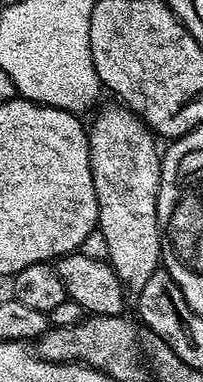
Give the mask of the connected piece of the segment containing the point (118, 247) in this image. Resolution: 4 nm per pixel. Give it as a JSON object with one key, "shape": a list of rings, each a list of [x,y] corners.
{"shape":[[[112,102],[90,123],[87,128],[89,137],[89,161],[91,162],[91,178],[95,182],[95,194],[97,195],[97,227],[101,233],[107,238],[107,250],[109,251],[109,265],[115,270],[115,274],[121,279],[121,285],[125,287],[126,293],[135,294],[139,290],[143,290],[143,286],[147,283],[147,278],[151,278],[151,274],[155,274],[159,270],[161,264],[161,227],[157,221],[157,195],[159,194],[159,182],[161,181],[161,157],[162,153],[157,152],[158,141],[155,139],[154,133],[149,131],[149,127],[141,121],[140,116],[136,116],[130,108],[125,107],[120,102]]]}

